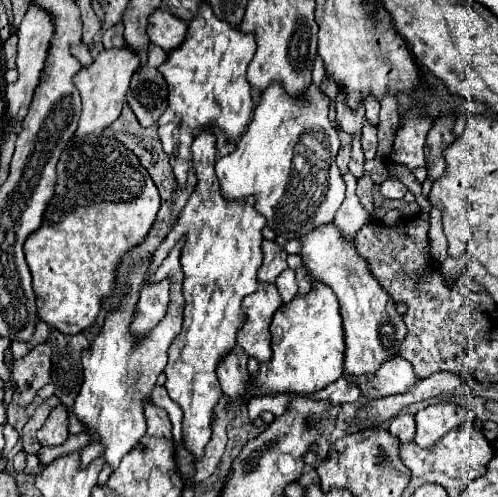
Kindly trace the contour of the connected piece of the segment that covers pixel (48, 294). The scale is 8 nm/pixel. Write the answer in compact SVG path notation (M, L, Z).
M74 136L62 150L56 174L58 182L54 186L54 196L46 206L42 226L28 236L24 256L32 272L38 316L64 334L78 334L96 320L102 298L112 292L114 270L122 254L134 248L148 234L160 208L160 196L150 174L134 152L108 136Z

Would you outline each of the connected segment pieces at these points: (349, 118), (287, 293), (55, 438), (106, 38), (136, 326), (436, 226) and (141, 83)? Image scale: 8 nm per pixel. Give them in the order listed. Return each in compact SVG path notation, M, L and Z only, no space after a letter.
M338 92L336 94L336 100L334 100L334 106L336 106L336 120L340 124L340 128L348 134L354 134L356 130L362 130L364 126L364 104L360 102L358 108L350 108L346 104L346 92Z
M284 270L278 278L276 278L276 286L278 286L278 292L282 296L284 302L290 302L294 296L296 296L296 280L294 280L294 270Z
M58 404L52 408L46 424L38 430L38 442L42 446L56 446L68 438L68 408Z
M122 24L108 28L108 30L102 34L102 44L104 44L104 48L122 48L122 46L126 46L122 32L124 32Z
M168 280L158 282L158 284L146 284L140 294L138 314L132 322L132 332L138 338L142 338L146 332L150 332L150 328L154 328L154 324L158 324L158 320L162 320L162 314L166 312L168 302L170 302Z
M432 206L430 210L430 256L434 258L434 262L442 264L448 256L448 242L446 242L446 236L442 232L442 214L436 206Z
M148 44L148 62L134 72L126 92L126 100L144 128L156 124L168 106L168 88L158 72L158 66L164 60L166 52L154 44Z

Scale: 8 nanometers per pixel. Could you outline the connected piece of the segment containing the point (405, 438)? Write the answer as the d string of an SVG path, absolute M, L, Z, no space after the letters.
M400 414L390 420L388 430L400 440L400 442L412 442L414 438L414 416L412 414Z

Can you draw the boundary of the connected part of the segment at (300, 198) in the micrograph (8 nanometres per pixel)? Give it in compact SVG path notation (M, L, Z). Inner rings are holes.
M270 82L236 150L216 162L216 176L224 196L228 200L254 196L268 226L286 240L332 222L344 200L344 180L336 166L340 140L328 118L328 106L330 98L314 82L302 96L292 96L280 82ZM304 160L306 174L300 174Z

